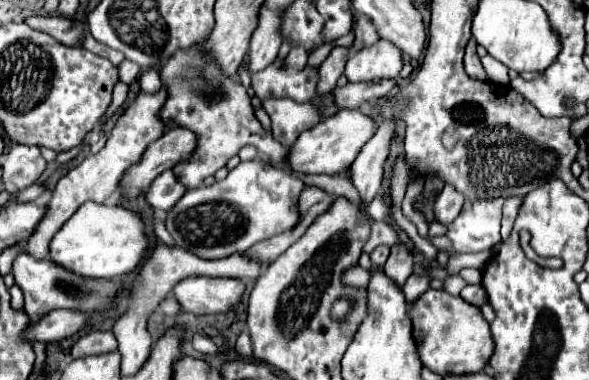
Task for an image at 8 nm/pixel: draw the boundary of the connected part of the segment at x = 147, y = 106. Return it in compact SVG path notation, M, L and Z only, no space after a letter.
M164 87L158 93L152 93L152 95L148 95L148 93L138 95L136 101L118 119L118 123L112 129L106 145L96 155L86 157L76 169L72 169L70 173L66 173L58 181L58 185L56 185L56 189L52 193L52 199L46 205L46 217L42 217L42 223L38 223L36 233L32 233L32 237L28 239L26 249L34 259L46 259L50 237L54 237L54 233L72 217L74 209L78 209L86 201L104 203L110 197L114 197L114 193L118 191L118 183L120 183L122 173L142 157L144 149L152 141L162 137L164 123L158 119L158 111L162 109L164 101L166 101L166 89Z

